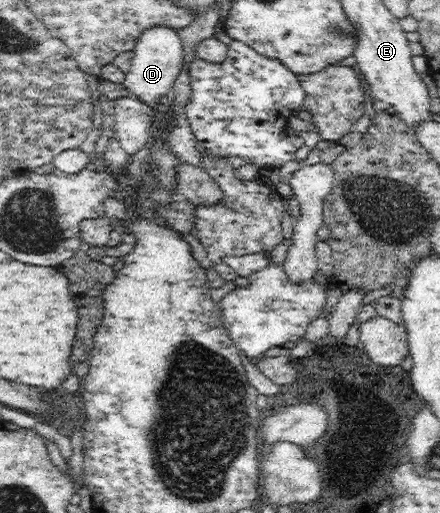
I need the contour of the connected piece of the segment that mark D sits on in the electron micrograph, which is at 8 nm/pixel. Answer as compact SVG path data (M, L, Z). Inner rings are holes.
M165 26L150 27L139 37L133 53L131 67L125 74L123 85L131 93L131 98L137 98L153 107L163 95L172 93L183 64L183 42L176 29Z

